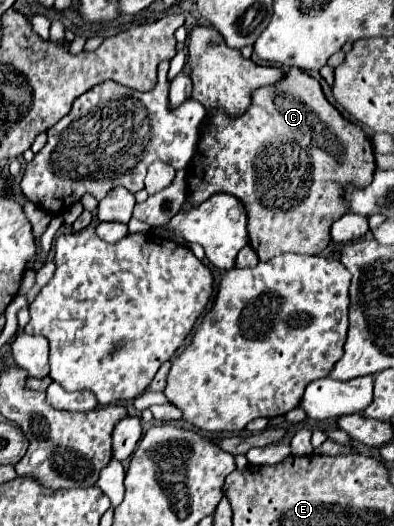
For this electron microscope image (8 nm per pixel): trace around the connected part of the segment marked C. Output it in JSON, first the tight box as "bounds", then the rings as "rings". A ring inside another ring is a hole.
{"bounds":[182,68,374,262],"rings":[[[292,68],[286,76],[272,86],[258,88],[252,94],[252,106],[240,118],[228,118],[224,112],[210,114],[210,124],[202,128],[198,152],[188,168],[188,198],[182,208],[196,206],[212,194],[228,192],[242,200],[248,210],[250,246],[260,262],[284,252],[320,254],[330,244],[330,226],[346,214],[342,188],[346,184],[366,186],[372,182],[374,146],[364,130],[348,122],[324,96],[316,78],[300,68]]]}

